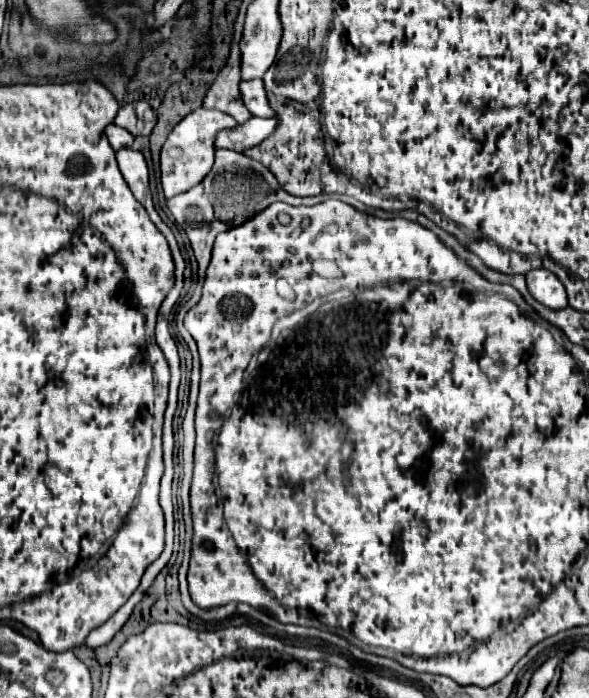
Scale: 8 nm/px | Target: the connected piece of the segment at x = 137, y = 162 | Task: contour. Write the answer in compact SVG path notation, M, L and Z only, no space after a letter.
M122 148L116 152L116 160L118 160L118 166L120 166L120 172L124 176L124 180L128 182L134 198L146 208L150 220L156 224L156 228L166 236L168 244L170 244L170 250L172 250L172 256L174 256L174 264L176 264L176 284L174 288L168 292L166 300L162 302L162 308L160 310L172 310L178 296L180 296L180 290L182 290L182 284L184 284L184 270L186 270L186 264L184 264L184 258L180 254L180 248L178 248L178 242L172 234L172 230L162 222L162 218L158 216L158 212L154 210L154 204L152 204L152 192L150 192L150 174L148 174L148 164L142 156L142 152L138 150L132 150L132 148Z

